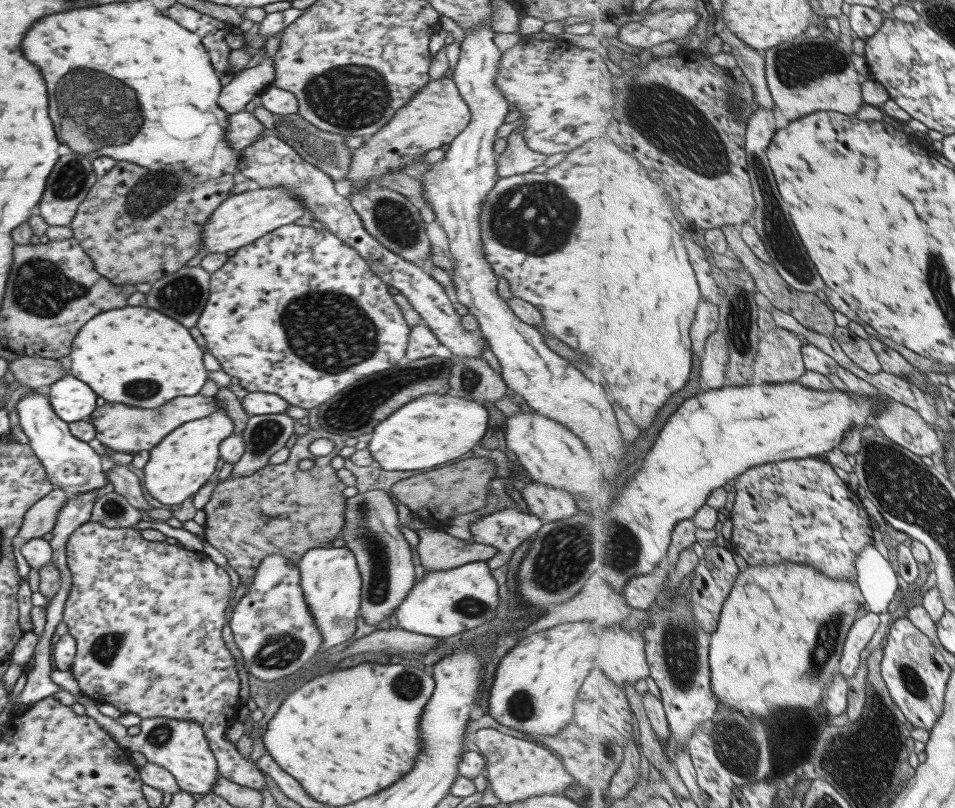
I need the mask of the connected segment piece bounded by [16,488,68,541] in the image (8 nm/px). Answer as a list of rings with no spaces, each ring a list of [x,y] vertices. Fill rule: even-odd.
[[[53,488],[27,510],[16,536],[26,541],[49,533],[59,509],[63,507],[63,503],[67,503],[67,498],[68,494]]]

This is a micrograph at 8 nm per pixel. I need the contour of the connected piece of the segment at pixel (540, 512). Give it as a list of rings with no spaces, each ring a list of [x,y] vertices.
[[[534,480],[528,481],[521,490],[521,496],[529,513],[535,515],[542,524],[569,519],[581,506],[561,489],[553,489]]]

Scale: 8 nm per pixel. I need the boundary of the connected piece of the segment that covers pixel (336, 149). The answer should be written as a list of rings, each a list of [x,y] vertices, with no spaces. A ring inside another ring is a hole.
[[[259,105],[251,110],[251,114],[264,126],[265,131],[281,139],[284,144],[295,150],[296,154],[305,162],[322,170],[332,180],[346,180],[344,174],[347,172],[351,159],[351,153],[344,146],[344,139],[347,137],[319,130],[303,120],[297,113],[271,114]]]

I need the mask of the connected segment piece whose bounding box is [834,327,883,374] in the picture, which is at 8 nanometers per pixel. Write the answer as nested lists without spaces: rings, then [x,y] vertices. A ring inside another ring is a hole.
[[[837,327],[834,337],[843,350],[859,365],[871,374],[883,371],[878,354],[868,339],[863,339],[849,330],[848,327]]]

